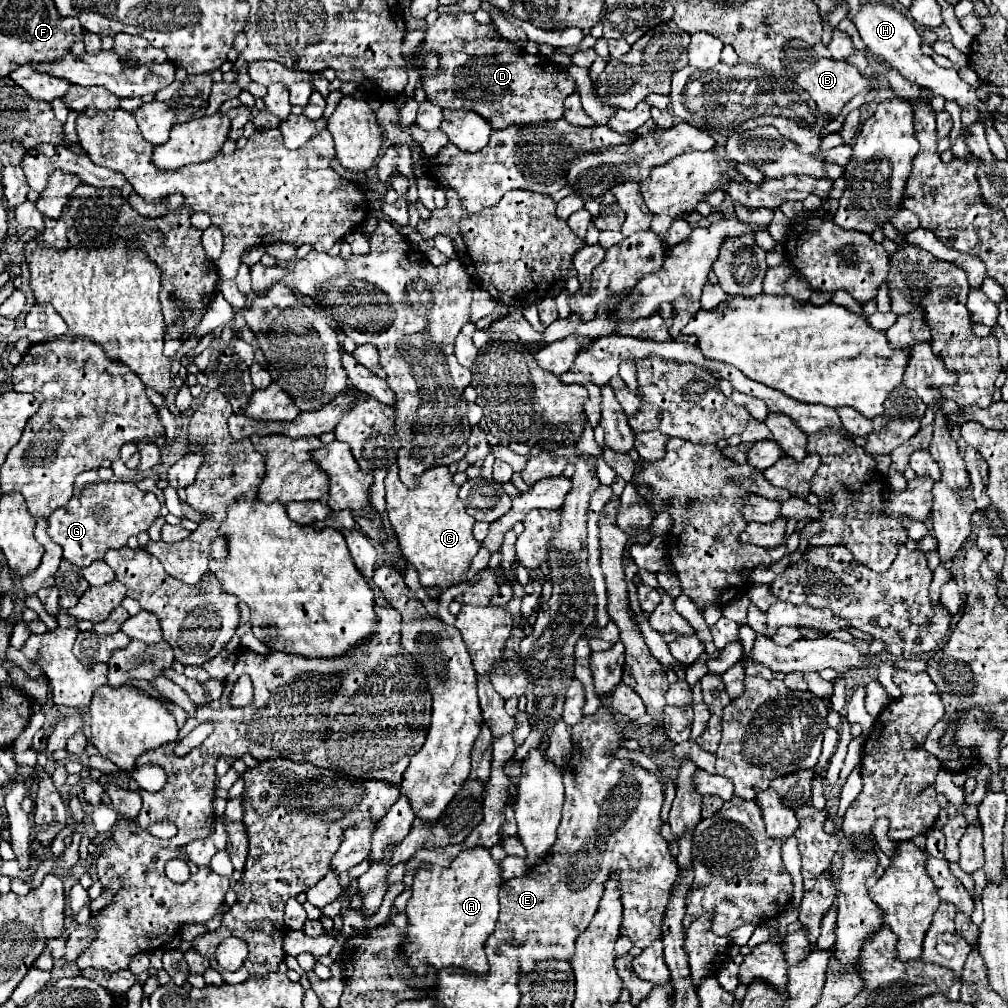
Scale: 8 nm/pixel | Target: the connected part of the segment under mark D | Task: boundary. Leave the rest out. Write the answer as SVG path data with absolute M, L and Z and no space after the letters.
M441 14L427 30L423 46L439 54L441 68L437 76L425 76L423 88L427 100L441 108L469 108L501 130L517 122L547 122L563 116L563 100L575 92L575 80L557 64L543 56L531 56L523 48L487 34L483 28L491 24L477 24L473 14Z

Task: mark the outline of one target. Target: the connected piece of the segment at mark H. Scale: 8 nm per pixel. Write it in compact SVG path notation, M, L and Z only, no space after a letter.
M865 4L853 18L853 24L859 30L861 40L871 48L871 52L877 56L883 56L907 80L915 82L917 86L925 86L933 94L941 94L947 100L955 100L961 108L977 106L979 112L985 112L985 116L987 116L985 120L979 118L979 122L983 122L983 124L987 124L987 120L991 120L995 116L997 104L1001 104L1001 96L991 96L987 102L981 102L975 96L975 88L971 88L967 82L963 82L953 68L941 68L933 62L931 56L921 54L921 36L915 30L913 22L909 18L905 18L899 10L885 6L885 4Z

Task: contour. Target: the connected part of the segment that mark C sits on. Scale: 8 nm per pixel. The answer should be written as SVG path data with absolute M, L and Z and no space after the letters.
M397 463L391 465L389 469L385 478L386 511L389 522L399 538L401 552L417 568L423 588L437 586L439 590L447 590L449 586L453 586L457 582L457 578L461 574L465 574L469 570L471 558L479 552L479 542L473 538L475 518L467 514L465 504L459 500L459 496L457 496L459 486L453 484L453 476L447 470L447 466L437 466L437 468L425 470L417 480L417 488L407 488L401 484Z

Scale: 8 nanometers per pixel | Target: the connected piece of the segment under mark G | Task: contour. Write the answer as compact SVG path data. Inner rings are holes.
M131 482L87 484L69 500L67 506L49 516L49 536L63 548L65 560L83 568L95 560L103 560L107 550L125 546L129 536L137 536L147 530L159 516L159 510L161 504L157 496L151 492L141 492Z

